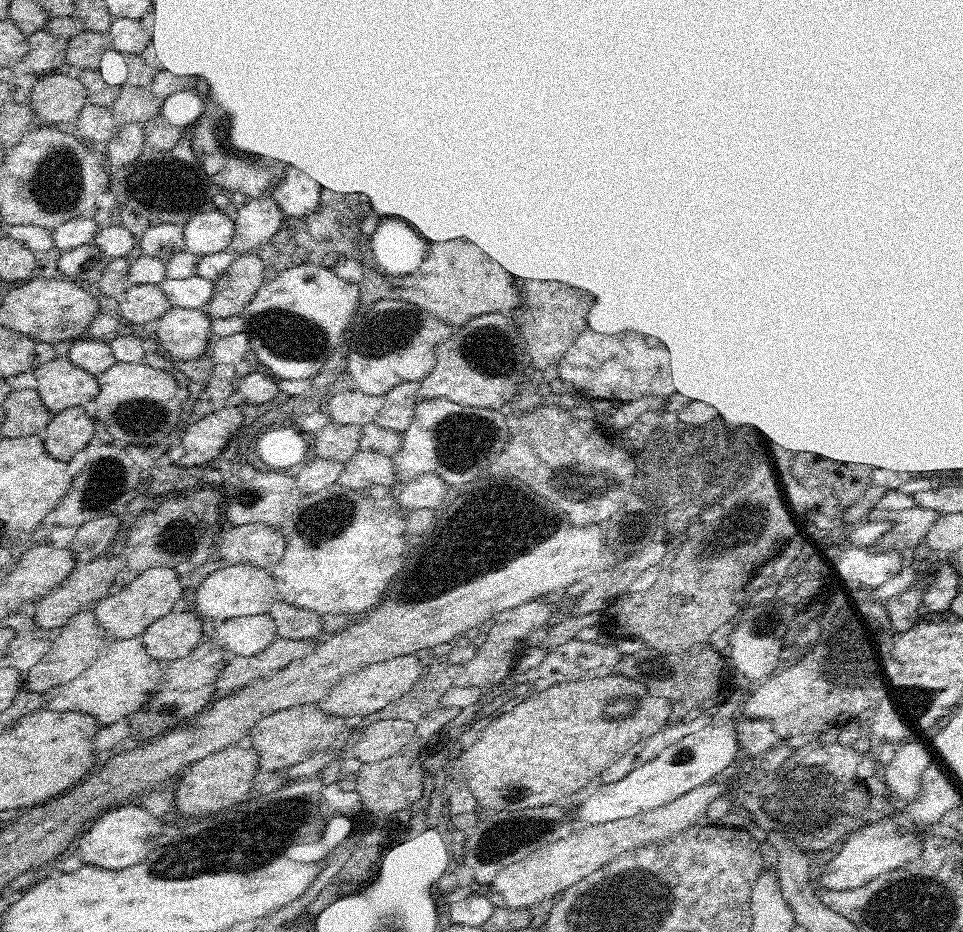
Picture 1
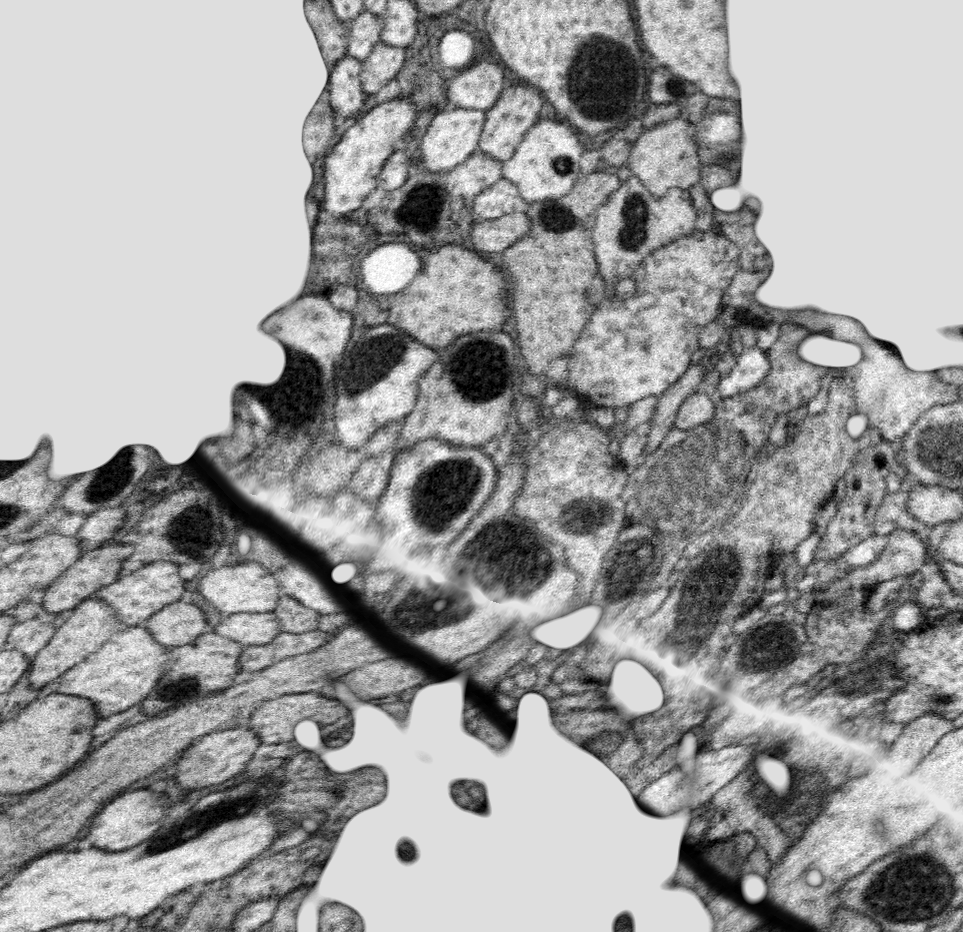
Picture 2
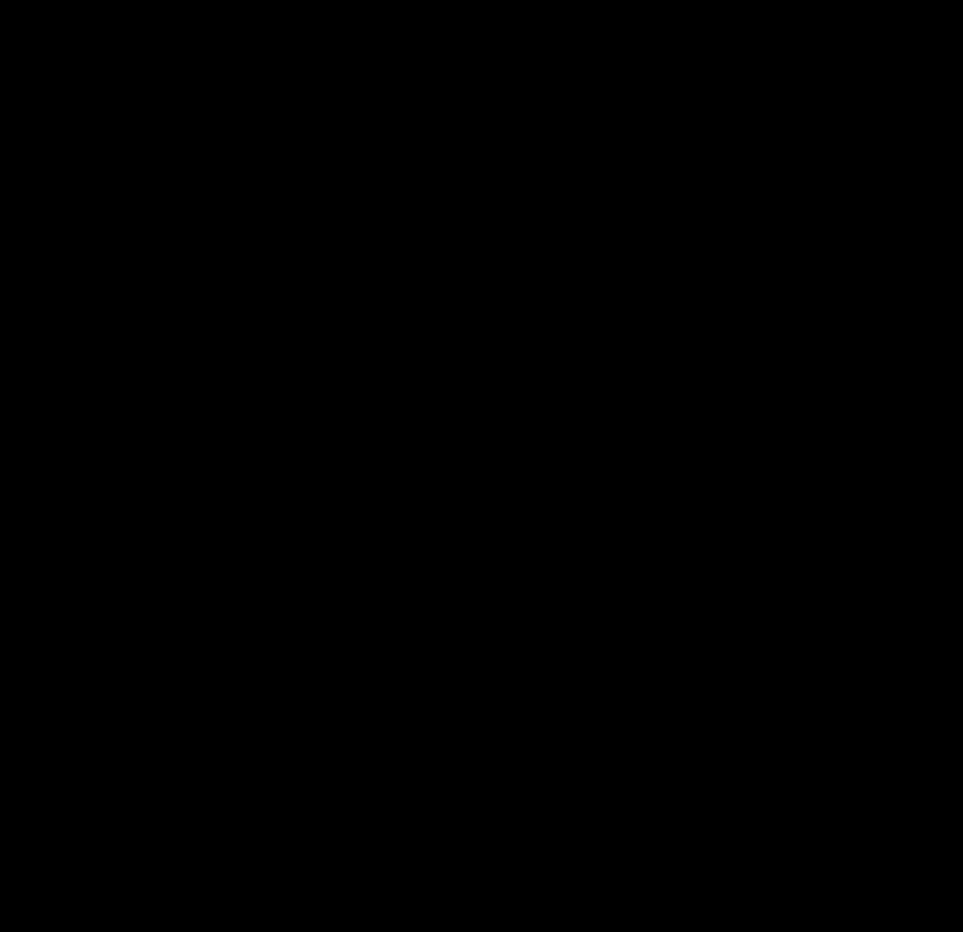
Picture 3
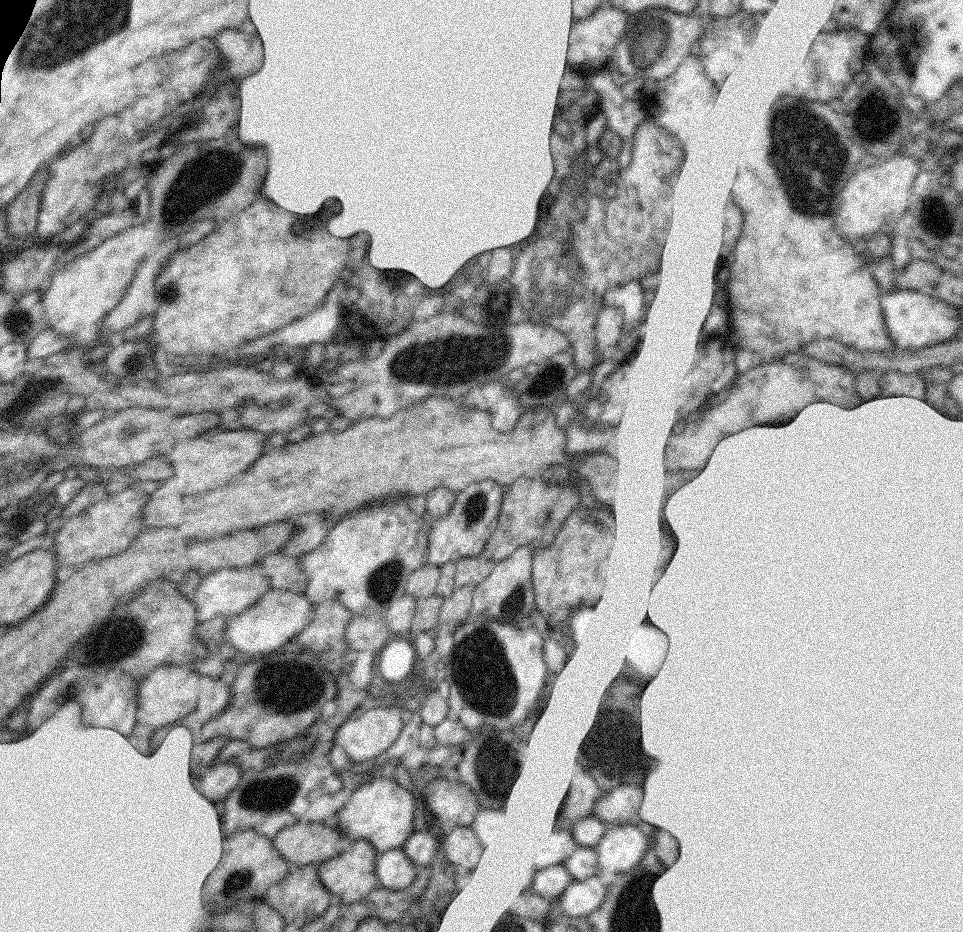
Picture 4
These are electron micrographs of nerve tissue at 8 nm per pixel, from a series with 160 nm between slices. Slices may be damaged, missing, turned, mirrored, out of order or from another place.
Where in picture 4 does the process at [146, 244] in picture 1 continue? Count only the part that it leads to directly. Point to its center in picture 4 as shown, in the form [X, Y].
[581, 898]

